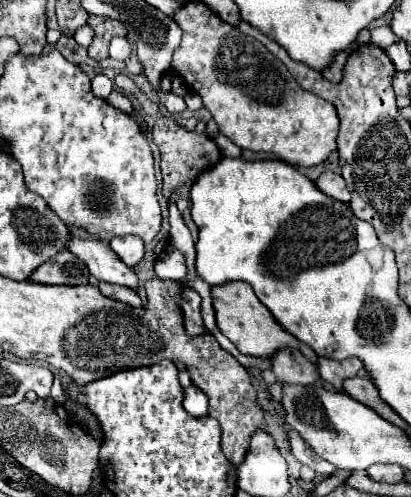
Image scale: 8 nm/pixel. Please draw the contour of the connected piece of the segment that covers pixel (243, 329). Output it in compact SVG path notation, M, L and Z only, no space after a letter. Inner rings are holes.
M227 282L227 284L215 286L211 290L211 296L213 296L213 306L215 306L219 330L237 346L237 350L241 354L271 358L281 348L291 348L291 346L295 348L297 346L305 358L309 358L311 362L317 362L317 354L307 344L301 344L293 334L285 332L285 328L281 328L281 324L275 322L273 314L255 296L251 284Z

